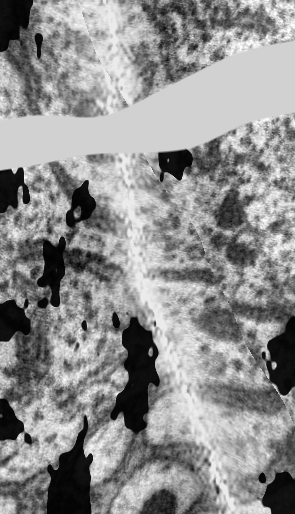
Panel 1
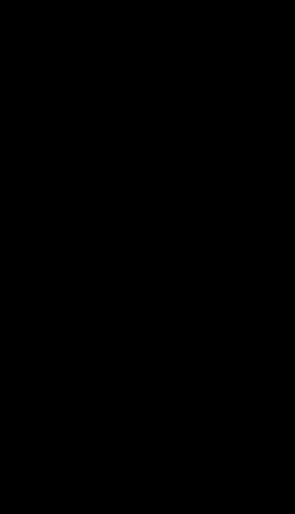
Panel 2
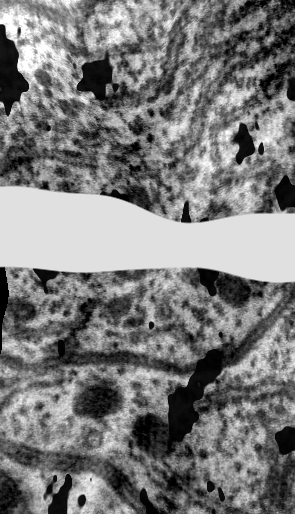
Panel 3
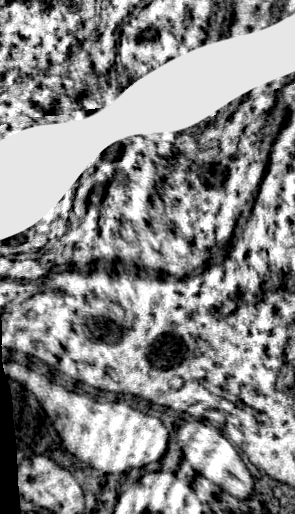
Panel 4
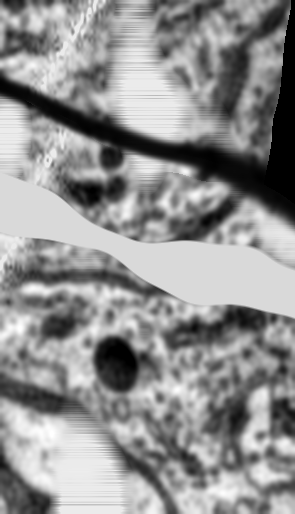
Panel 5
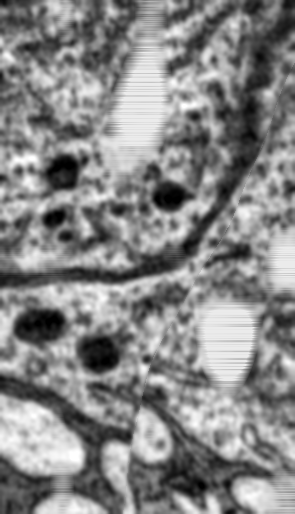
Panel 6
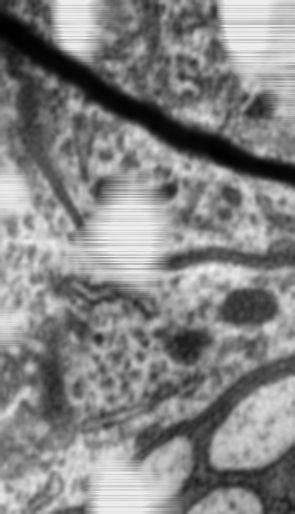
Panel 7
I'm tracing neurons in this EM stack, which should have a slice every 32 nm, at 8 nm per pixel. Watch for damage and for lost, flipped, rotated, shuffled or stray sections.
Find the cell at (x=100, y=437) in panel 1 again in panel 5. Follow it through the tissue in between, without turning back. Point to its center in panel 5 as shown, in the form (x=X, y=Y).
(x=145, y=509)

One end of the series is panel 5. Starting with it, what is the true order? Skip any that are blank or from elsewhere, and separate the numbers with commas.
5, 4, 1, 3, 6, 7

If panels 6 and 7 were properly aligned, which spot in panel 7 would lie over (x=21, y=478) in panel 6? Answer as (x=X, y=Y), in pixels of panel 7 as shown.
(x=272, y=469)

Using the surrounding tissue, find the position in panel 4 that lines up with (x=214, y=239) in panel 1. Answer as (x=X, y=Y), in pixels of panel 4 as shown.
(x=124, y=174)

